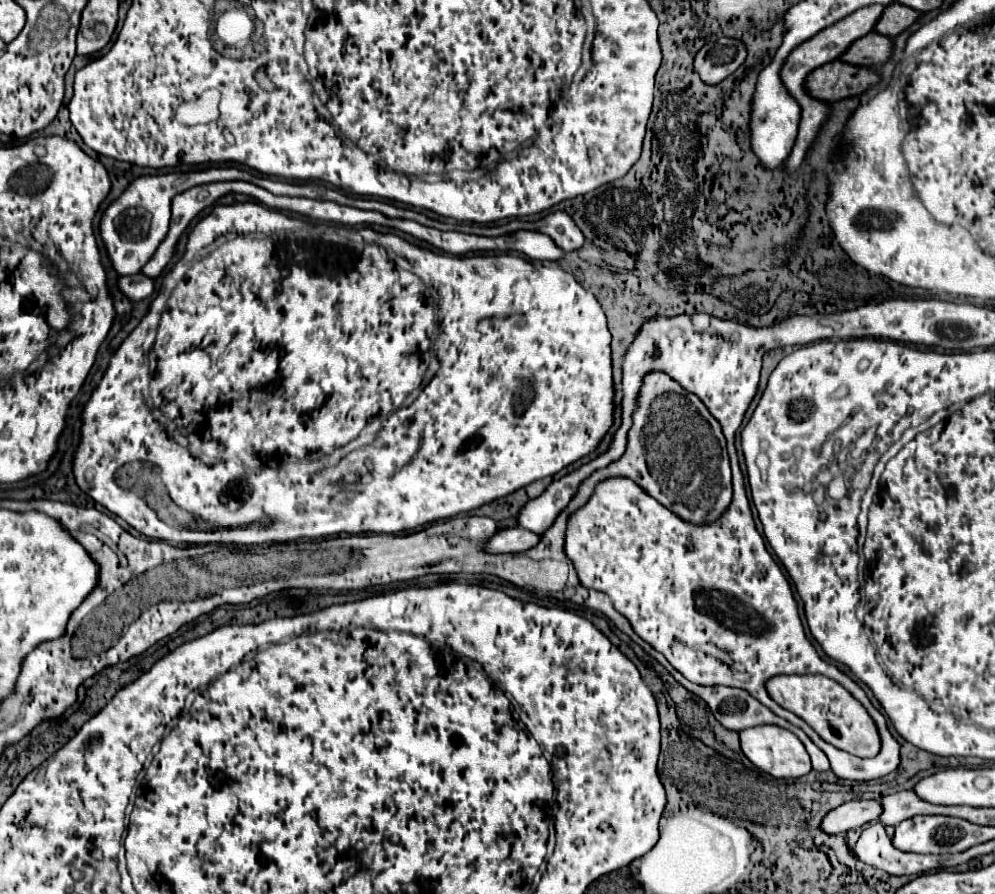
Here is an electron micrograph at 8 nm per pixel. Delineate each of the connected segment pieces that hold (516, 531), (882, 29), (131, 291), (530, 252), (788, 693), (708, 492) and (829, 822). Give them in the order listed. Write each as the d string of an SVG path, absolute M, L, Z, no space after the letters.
M507 528L507 530L499 530L487 542L487 550L519 554L519 552L525 552L527 548L533 548L535 544L539 544L539 534L527 532L525 528Z
M891 4L885 8L881 20L875 26L875 32L893 38L893 36L905 32L909 26L913 26L919 20L919 16L921 16L921 12L917 12L913 8L905 8L901 4Z
M139 272L135 276L121 276L119 288L127 298L131 298L133 302L139 302L145 298L151 298L151 294L155 292L155 280Z
M515 232L507 236L507 252L523 252L531 260L559 260L563 252L539 232Z
M821 674L775 676L773 680L769 680L767 690L779 706L801 716L825 742L833 744L839 750L845 750L859 758L867 758L867 742L881 742L879 730L863 704L859 704L859 700L851 696L851 692L847 692L831 678L825 678Z
M653 372L645 378L639 396L639 408L633 414L633 428L629 432L627 452L621 460L603 468L603 474L605 480L609 476L635 480L635 484L643 488L643 492L647 492L651 498L659 500L659 504L671 508L681 520L691 524L713 524L723 516L723 512L727 512L733 498L729 456L719 422L707 412L707 408L695 394L683 390L663 372Z
M859 800L859 802L847 802L835 810L831 810L823 822L821 828L827 834L843 834L847 830L861 828L869 822L875 822L881 812L879 800Z

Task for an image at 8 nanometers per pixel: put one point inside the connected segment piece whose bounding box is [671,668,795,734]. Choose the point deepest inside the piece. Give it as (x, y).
(736, 709)

